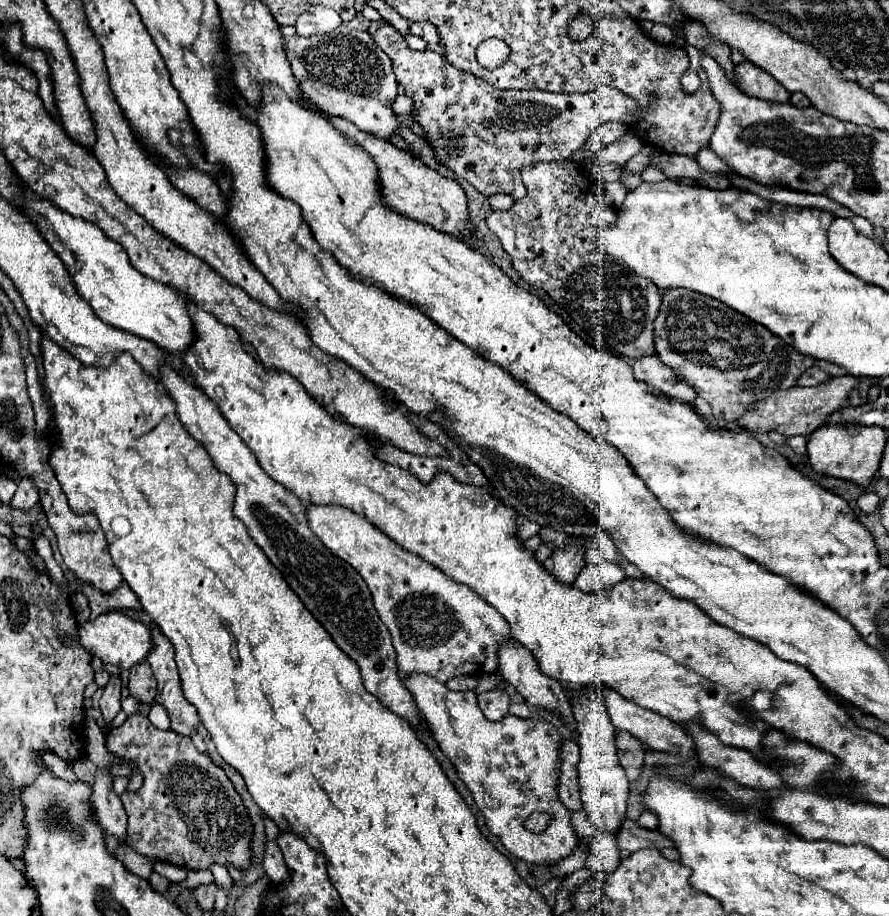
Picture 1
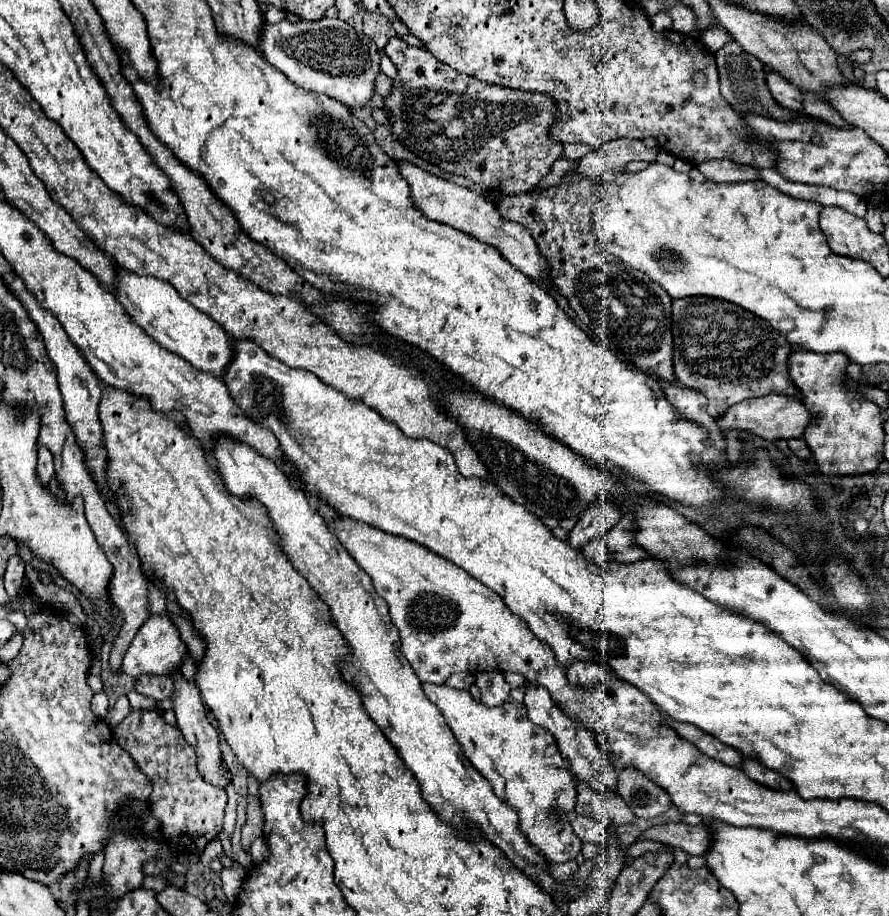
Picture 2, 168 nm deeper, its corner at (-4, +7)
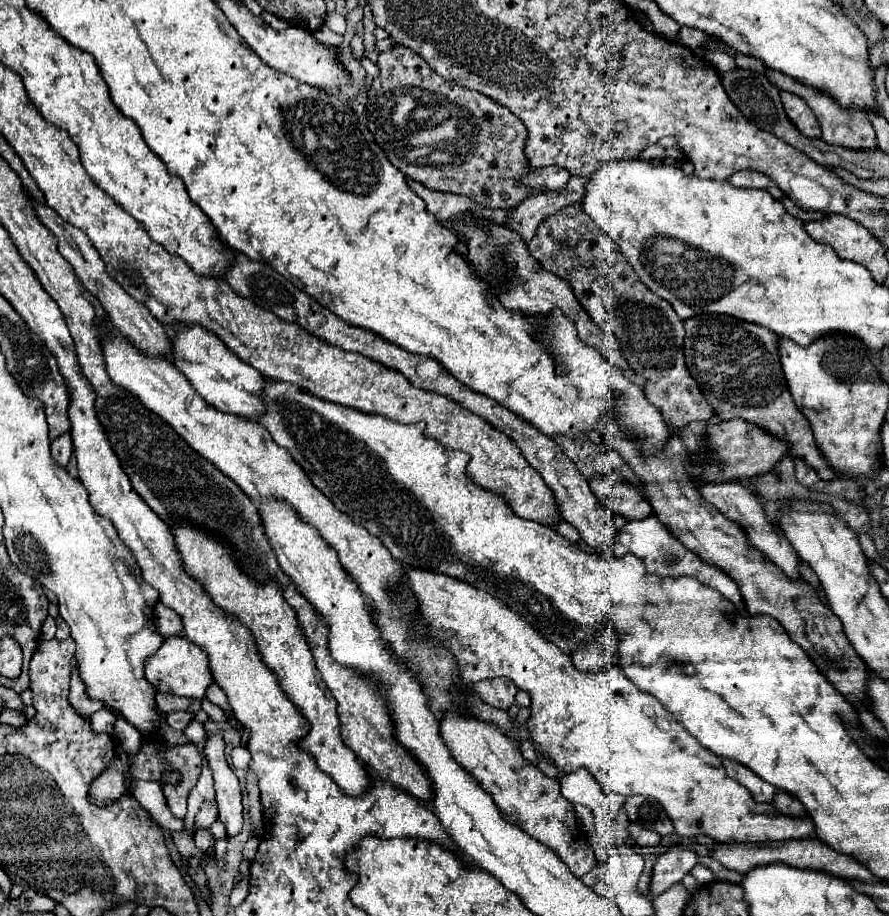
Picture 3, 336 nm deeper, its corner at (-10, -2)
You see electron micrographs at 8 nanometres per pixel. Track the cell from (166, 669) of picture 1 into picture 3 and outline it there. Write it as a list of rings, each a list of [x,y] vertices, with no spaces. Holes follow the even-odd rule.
[[[211,736],[205,744],[205,756],[213,770],[215,792],[219,804],[219,820],[227,828],[227,836],[233,838],[243,828],[243,806],[241,806],[241,788],[235,772],[225,760],[225,744],[221,736]]]

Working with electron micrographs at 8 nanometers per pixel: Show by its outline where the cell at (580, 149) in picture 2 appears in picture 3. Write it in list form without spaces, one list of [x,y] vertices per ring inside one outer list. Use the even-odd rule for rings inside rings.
[[[529,168],[529,174],[523,176],[519,182],[535,192],[547,190],[561,190],[569,182],[569,172],[565,168]]]

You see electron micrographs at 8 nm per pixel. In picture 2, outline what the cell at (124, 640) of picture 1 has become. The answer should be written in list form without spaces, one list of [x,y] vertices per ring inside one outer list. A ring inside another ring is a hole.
[[[151,615],[147,617],[147,623],[143,623],[137,631],[137,635],[133,637],[127,653],[125,653],[125,661],[123,661],[123,671],[131,677],[139,677],[143,673],[157,673],[157,675],[169,675],[175,667],[181,665],[181,659],[185,655],[187,647],[179,637],[179,631],[175,629],[175,625],[171,623],[169,617],[161,617],[161,615]]]

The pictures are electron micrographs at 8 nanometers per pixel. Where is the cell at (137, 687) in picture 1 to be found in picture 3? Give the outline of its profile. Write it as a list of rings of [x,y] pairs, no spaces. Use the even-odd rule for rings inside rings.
[[[157,694],[157,706],[161,712],[169,714],[175,710],[191,710],[191,714],[197,714],[201,710],[201,700],[189,700],[189,698],[177,698],[175,694]]]

